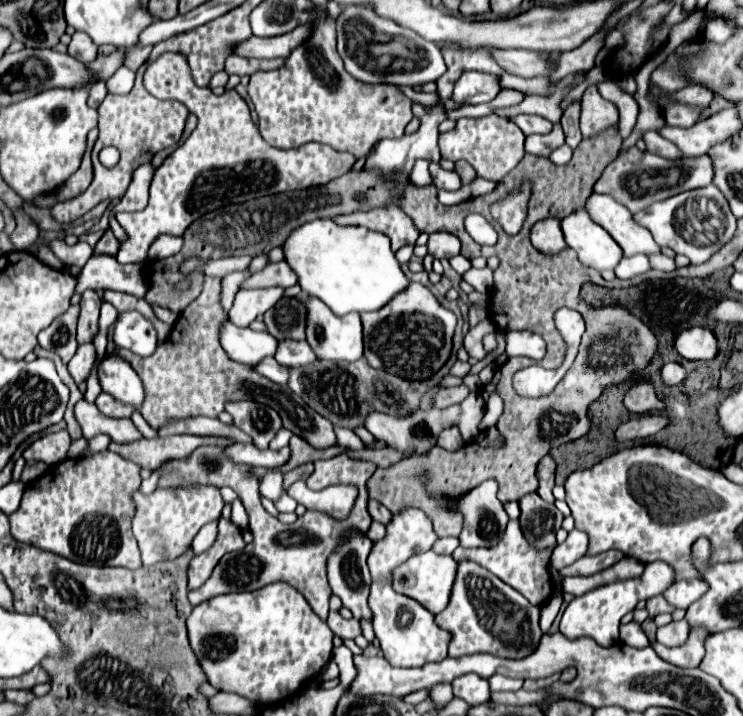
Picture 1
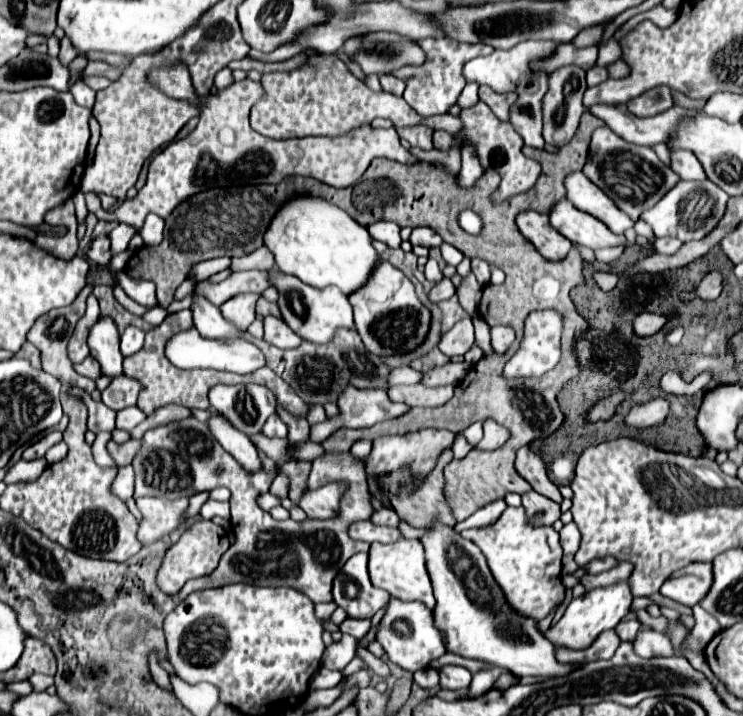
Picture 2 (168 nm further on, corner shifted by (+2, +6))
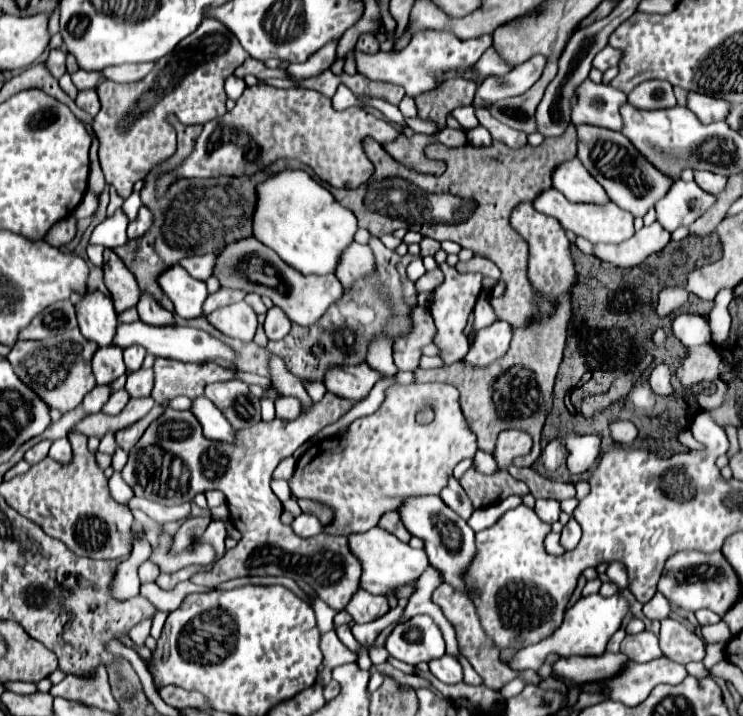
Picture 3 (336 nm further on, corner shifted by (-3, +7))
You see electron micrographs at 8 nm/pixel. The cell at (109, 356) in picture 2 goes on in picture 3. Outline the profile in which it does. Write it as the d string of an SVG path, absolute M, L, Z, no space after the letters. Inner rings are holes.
M87 289L85 293L73 293L71 303L75 305L83 337L97 341L101 347L111 345L119 323L111 299L101 291Z

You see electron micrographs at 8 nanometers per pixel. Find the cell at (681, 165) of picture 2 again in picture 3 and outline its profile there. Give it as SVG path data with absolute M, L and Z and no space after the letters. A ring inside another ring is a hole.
M695 171L695 181L709 195L719 195L727 187L727 177L711 171Z

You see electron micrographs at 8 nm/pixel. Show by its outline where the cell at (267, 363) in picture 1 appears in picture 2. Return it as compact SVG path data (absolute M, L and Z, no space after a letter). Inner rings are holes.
M184 330L176 334L174 338L170 338L170 342L166 344L166 354L168 354L168 360L178 368L214 368L214 370L228 370L236 374L252 374L266 366L266 356L256 344L248 340L214 342L214 340L202 338L198 330Z

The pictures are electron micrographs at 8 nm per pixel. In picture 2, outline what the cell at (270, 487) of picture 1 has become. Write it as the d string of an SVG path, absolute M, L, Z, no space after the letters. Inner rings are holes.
M214 414L208 420L208 426L210 426L212 434L218 438L218 442L222 442L222 448L226 452L230 452L246 470L250 470L250 472L262 470L260 454L246 434L242 434L234 426L230 426L230 422L226 422L226 418L222 418L220 414Z

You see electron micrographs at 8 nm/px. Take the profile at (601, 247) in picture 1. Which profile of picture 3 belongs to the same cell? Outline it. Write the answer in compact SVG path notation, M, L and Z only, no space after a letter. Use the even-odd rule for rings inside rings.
M545 189L533 199L533 207L539 213L555 217L563 229L573 231L575 235L581 235L589 239L591 243L603 241L603 243L623 243L633 235L633 223L631 213L619 209L613 201L607 201L607 205L593 205L593 203L571 203L567 201L557 189Z

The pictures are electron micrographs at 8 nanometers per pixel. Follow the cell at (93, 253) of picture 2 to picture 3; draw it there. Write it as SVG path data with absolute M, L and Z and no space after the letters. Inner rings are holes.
M103 251L103 281L111 293L113 307L117 313L135 307L139 301L139 287L131 271L123 265L123 261L111 251Z

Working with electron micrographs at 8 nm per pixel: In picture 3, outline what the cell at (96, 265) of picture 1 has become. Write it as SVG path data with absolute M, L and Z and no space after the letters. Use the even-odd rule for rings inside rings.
M143 297L137 303L137 311L139 311L139 319L147 325L155 325L155 327L163 327L163 325L175 325L173 313L163 309L157 301L151 301L151 297Z

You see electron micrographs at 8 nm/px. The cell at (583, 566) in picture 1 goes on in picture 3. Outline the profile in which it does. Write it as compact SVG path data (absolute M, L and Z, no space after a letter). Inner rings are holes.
M613 561L607 569L607 577L619 587L619 591L625 591L629 587L629 579L627 579L627 571L623 569L623 565L619 565L617 561Z

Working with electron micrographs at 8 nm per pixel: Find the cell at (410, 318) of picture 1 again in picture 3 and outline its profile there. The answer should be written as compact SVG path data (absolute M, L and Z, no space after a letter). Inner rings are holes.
M351 243L341 253L339 263L335 267L335 275L343 283L345 289L349 289L355 279L363 275L371 275L373 271L375 271L375 259L371 257L371 249L359 243Z

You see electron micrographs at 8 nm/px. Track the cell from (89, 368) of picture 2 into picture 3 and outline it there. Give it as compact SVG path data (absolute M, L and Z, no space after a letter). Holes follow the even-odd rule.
M99 347L93 357L93 373L97 377L97 385L113 383L117 377L125 373L123 349L119 347Z

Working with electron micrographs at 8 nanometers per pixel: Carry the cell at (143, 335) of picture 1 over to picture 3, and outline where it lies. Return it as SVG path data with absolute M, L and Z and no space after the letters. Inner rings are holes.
M131 347L131 349L125 349L123 355L125 355L125 367L127 367L127 371L137 371L137 369L141 369L143 359L145 359L143 349Z

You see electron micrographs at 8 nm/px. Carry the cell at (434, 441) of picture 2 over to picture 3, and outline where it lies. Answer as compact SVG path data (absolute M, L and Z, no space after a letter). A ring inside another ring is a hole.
M411 383L411 385L391 385L385 393L381 407L367 417L355 419L345 435L327 437L315 441L303 457L297 461L297 467L289 479L291 493L295 497L305 497L327 505L333 511L333 519L325 525L327 535L351 535L363 533L377 525L379 517L387 511L395 511L403 497L411 495L439 495L441 489L449 483L453 469L459 461L471 459L477 451L477 437L469 429L461 407L459 391L449 383ZM423 405L435 409L435 421L429 425L413 423L413 417Z

